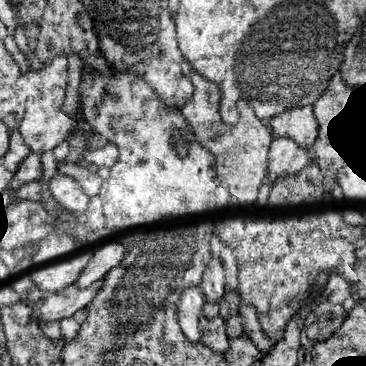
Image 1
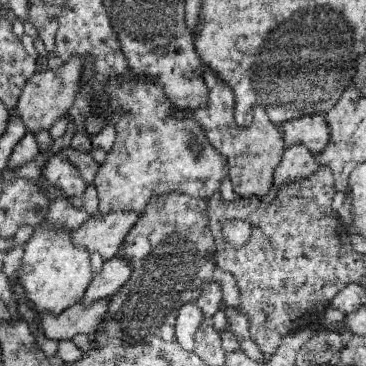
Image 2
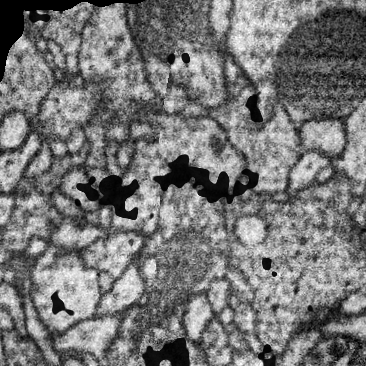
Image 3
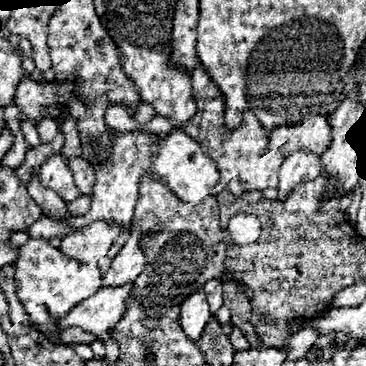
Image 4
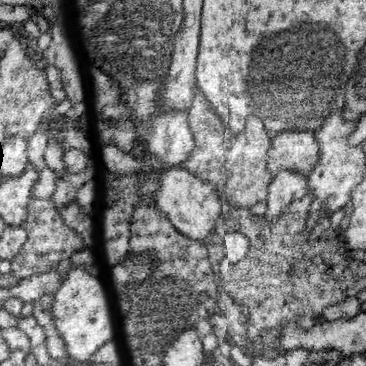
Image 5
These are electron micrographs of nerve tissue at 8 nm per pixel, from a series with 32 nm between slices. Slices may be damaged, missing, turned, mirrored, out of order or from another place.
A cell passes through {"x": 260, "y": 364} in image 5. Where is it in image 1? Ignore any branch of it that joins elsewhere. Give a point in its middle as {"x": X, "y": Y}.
{"x": 244, "y": 354}

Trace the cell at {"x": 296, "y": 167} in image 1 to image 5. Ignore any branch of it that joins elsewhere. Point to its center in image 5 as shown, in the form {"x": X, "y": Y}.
{"x": 287, "y": 187}

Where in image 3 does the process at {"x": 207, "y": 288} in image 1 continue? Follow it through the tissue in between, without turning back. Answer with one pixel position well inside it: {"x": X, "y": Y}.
{"x": 218, "y": 293}

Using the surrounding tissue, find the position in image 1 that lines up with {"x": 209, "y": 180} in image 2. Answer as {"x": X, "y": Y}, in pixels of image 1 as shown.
{"x": 215, "y": 198}

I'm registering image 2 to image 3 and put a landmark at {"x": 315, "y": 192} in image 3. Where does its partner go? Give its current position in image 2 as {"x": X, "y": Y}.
{"x": 299, "y": 191}

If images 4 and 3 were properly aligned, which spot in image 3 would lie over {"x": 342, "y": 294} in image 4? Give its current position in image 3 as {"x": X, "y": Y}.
{"x": 344, "y": 301}

